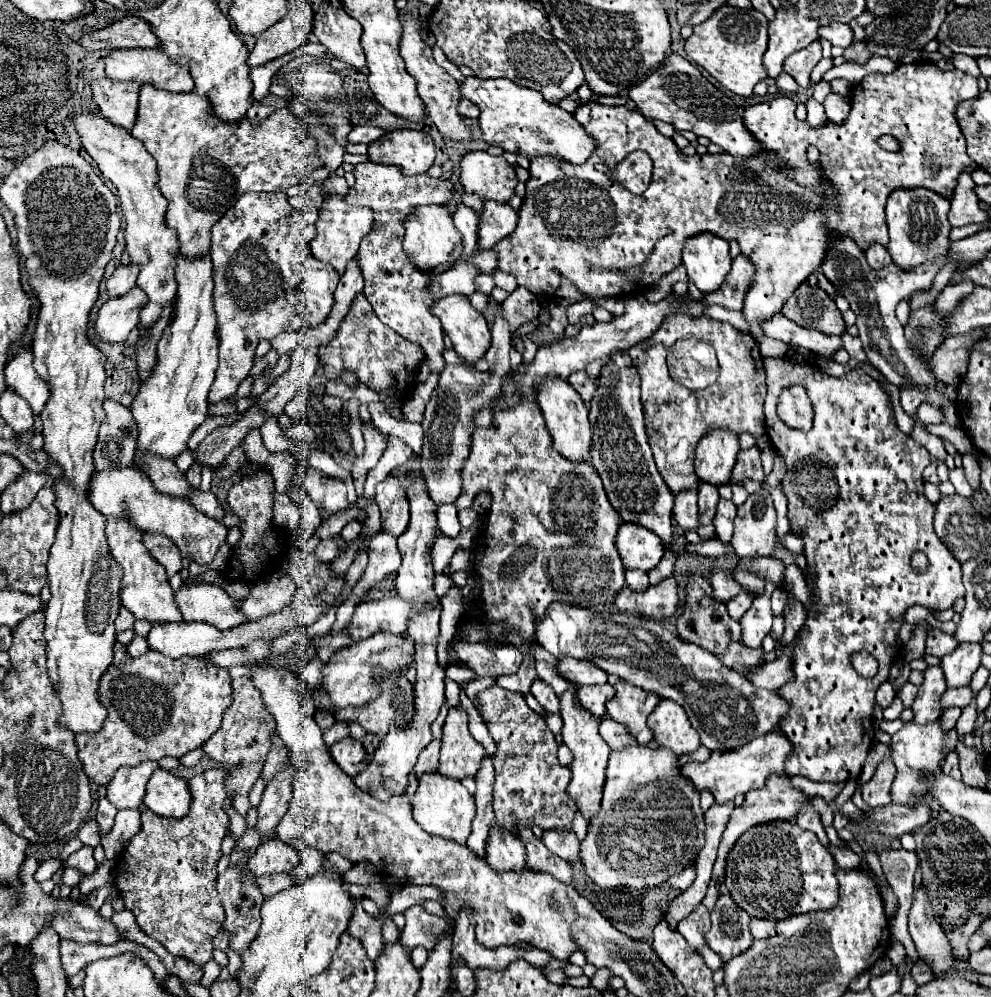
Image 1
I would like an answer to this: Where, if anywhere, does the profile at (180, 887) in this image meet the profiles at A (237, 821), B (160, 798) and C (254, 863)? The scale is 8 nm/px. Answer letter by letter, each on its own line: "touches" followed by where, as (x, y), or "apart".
A: touches (225, 812)
B: touches (168, 816)
C: apart

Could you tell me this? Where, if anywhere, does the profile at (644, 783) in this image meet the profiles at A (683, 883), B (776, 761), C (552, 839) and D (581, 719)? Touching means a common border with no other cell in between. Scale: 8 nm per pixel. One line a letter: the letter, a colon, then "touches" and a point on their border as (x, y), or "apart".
A: touches (678, 871)
B: touches (688, 780)
C: touches (578, 852)
D: touches (603, 787)

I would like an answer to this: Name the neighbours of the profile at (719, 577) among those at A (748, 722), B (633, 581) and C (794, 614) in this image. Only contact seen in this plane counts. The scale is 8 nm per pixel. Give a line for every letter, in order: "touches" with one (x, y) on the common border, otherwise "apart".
A: apart
B: apart
C: apart

